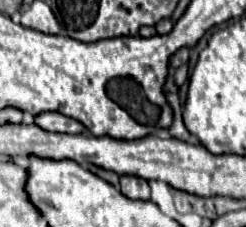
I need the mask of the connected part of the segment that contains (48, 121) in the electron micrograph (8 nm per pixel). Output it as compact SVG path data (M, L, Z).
M39 113L35 117L35 125L39 125L45 131L57 131L57 133L85 133L85 127L81 123L61 113Z

